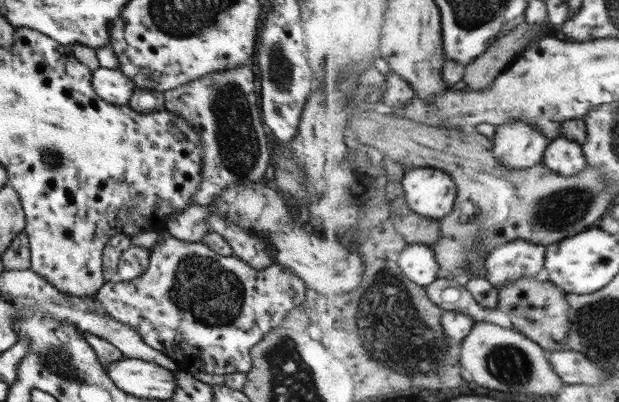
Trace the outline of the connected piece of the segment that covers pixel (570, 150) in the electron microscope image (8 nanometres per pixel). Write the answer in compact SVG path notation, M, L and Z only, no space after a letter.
M564 136L552 140L546 149L543 163L564 176L574 176L587 167L583 144Z

